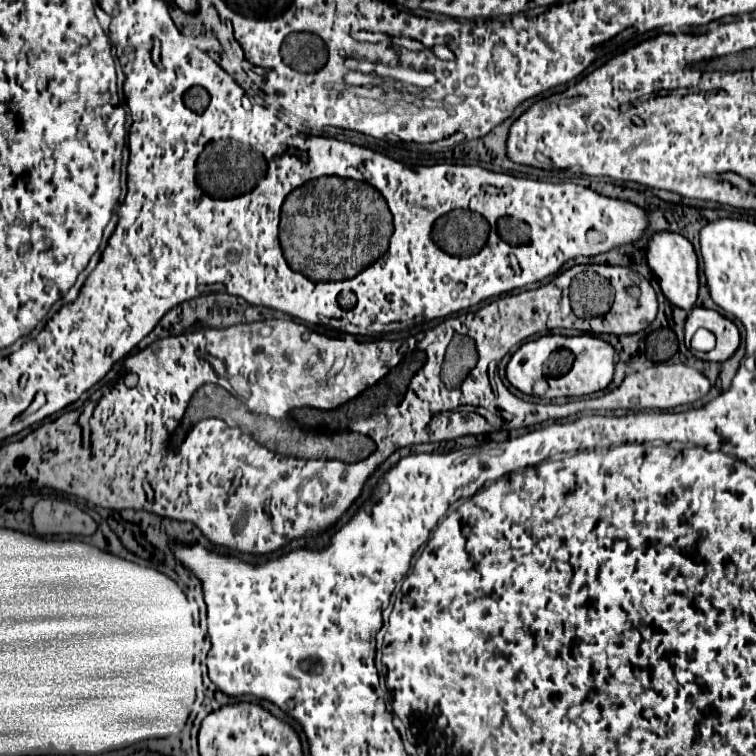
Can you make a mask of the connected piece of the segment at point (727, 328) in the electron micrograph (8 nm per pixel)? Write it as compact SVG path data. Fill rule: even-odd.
M698 306L690 310L690 314L688 314L688 318L686 318L686 346L688 346L688 350L692 350L700 360L724 362L724 360L728 360L728 358L738 350L738 344L740 344L740 332L738 332L738 328L736 328L734 322L730 322L728 318L724 318L724 316L718 314L716 310L706 310L706 308L698 308ZM698 328L706 328L706 330L710 330L710 332L716 336L716 348L714 348L714 350L710 350L710 352L696 352L696 350L692 350L690 340L692 340L692 336L696 334Z

